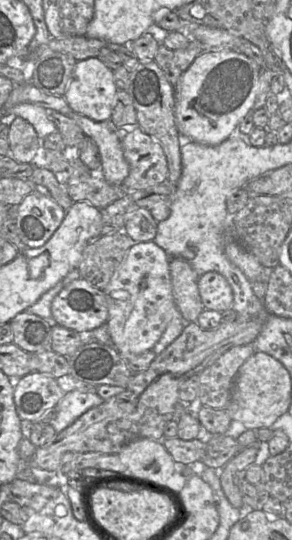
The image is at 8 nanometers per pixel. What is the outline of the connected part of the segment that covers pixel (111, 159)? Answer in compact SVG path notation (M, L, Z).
M78 113L65 115L72 118L87 138L96 145L101 159L101 174L111 185L122 185L129 174L129 165L123 156L117 127L111 120L96 122Z

